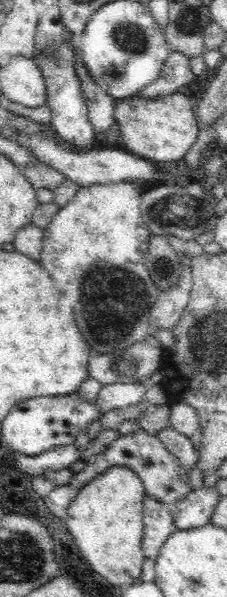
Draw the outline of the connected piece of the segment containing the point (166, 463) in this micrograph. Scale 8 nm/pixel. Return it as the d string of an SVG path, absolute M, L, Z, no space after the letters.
M144 431L120 435L105 451L94 456L84 470L73 472L67 484L75 491L81 491L93 478L105 473L111 466L129 466L143 482L144 497L156 498L157 501L164 502L165 506L181 501L194 490L189 482L189 470L185 470L153 434Z

